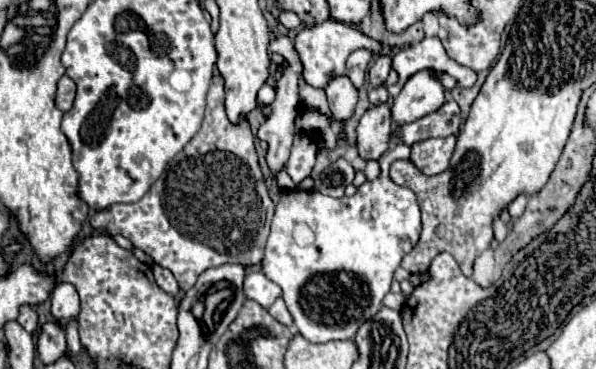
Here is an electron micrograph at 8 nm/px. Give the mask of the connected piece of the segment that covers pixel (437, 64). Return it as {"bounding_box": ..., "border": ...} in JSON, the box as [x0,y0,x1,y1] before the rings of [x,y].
{"bounding_box":[392,37,476,87],"border":[[[424,37],[420,43],[400,49],[392,59],[392,69],[400,75],[398,81],[406,83],[408,77],[422,69],[446,71],[454,79],[458,79],[458,87],[472,87],[476,83],[476,71],[470,67],[460,67],[454,59],[448,59],[444,53],[442,41],[438,37]]]}

